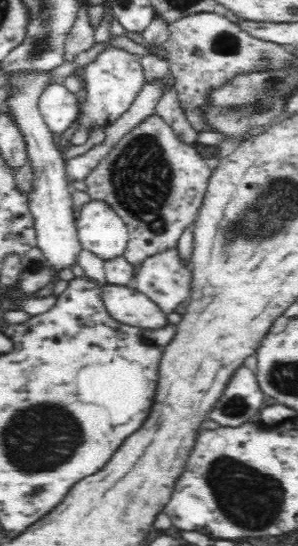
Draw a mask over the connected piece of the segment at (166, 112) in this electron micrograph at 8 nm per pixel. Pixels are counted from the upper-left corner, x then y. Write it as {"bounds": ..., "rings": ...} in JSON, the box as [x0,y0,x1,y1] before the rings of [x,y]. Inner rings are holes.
{"bounds":[154,89,199,145],"rings":[[[168,89],[156,104],[154,115],[162,119],[184,144],[193,145],[198,142],[199,133],[192,128],[185,111],[181,108],[179,96],[175,89]]]}

